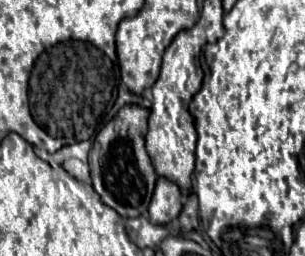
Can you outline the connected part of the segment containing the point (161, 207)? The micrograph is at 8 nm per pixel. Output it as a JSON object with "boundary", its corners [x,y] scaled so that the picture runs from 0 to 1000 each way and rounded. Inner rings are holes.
{"boundary":[[[515,699],[502,777],[489,793],[489,855],[521,879],[567,871],[600,824],[600,762],[587,730],[548,699]]]}

